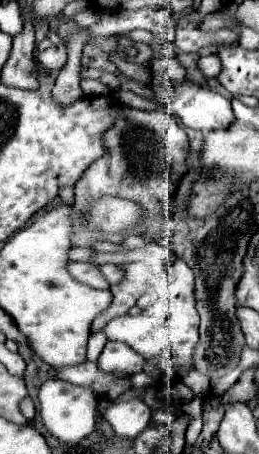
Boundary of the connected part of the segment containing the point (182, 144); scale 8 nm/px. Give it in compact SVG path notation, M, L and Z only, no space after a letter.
M120 106L116 122L104 134L106 154L98 158L76 182L76 200L88 202L96 196L118 196L140 202L148 210L160 212L160 220L168 220L168 212L176 206L176 190L188 172L188 136L166 110L136 110Z

